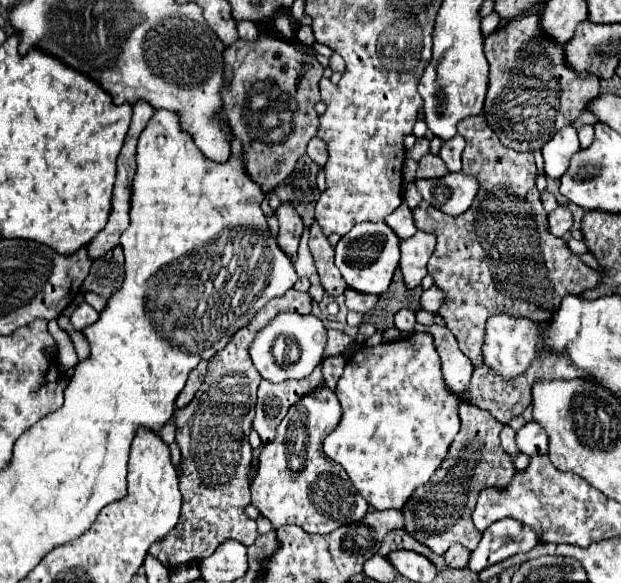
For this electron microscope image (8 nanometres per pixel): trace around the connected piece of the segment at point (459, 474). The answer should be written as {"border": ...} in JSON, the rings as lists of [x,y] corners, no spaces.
{"border":[[[461,403],[459,417],[461,431],[449,447],[441,469],[437,469],[433,481],[429,481],[427,487],[417,489],[413,501],[409,501],[409,507],[403,509],[405,529],[409,535],[413,535],[437,555],[443,555],[453,543],[461,543],[471,551],[477,547],[481,531],[477,531],[471,521],[477,493],[489,485],[507,485],[509,477],[515,473],[509,455],[499,443],[499,431],[503,423],[499,423],[489,411],[483,411],[471,403]]]}

